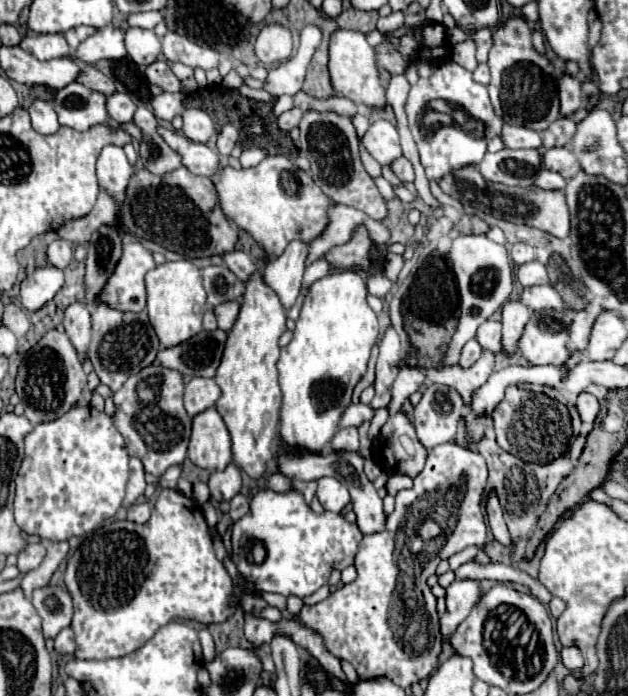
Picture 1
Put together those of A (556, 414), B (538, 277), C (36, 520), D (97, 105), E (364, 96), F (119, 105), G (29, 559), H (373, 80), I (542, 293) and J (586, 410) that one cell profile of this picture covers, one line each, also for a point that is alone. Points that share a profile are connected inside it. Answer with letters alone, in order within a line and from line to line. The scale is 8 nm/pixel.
A
B
C
D
E H
F
G
I
J

